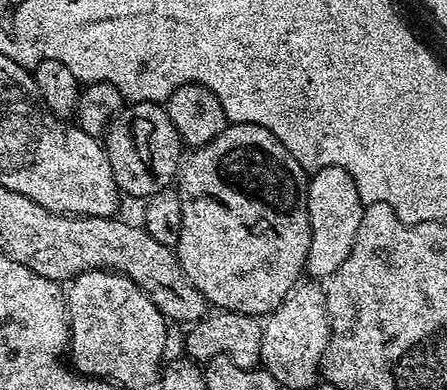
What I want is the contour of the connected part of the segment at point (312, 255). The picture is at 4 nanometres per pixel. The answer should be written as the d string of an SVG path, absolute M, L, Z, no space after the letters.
M317 168L308 180L308 217L312 227L310 250L306 272L309 277L331 278L346 262L354 246L354 234L358 234L358 222L362 222L366 204L361 200L354 180L341 168Z

